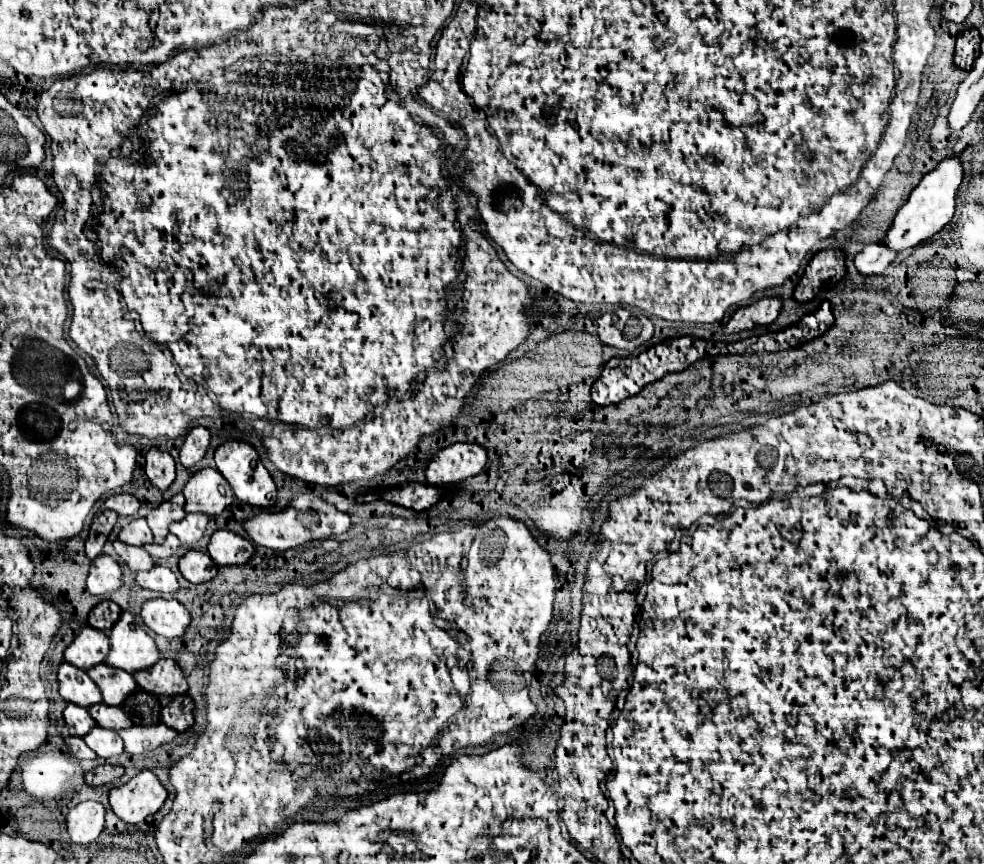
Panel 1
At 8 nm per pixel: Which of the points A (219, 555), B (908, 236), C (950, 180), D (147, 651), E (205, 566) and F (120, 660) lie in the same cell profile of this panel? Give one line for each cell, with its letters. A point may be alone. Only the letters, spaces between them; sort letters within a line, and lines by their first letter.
A
B C
D F
E

